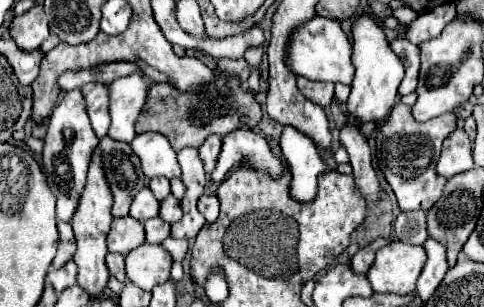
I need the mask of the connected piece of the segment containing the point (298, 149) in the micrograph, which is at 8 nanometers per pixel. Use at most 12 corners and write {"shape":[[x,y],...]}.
{"shape":[[284,127],[280,147],[292,173],[292,199],[312,203],[328,171],[314,141]]}

